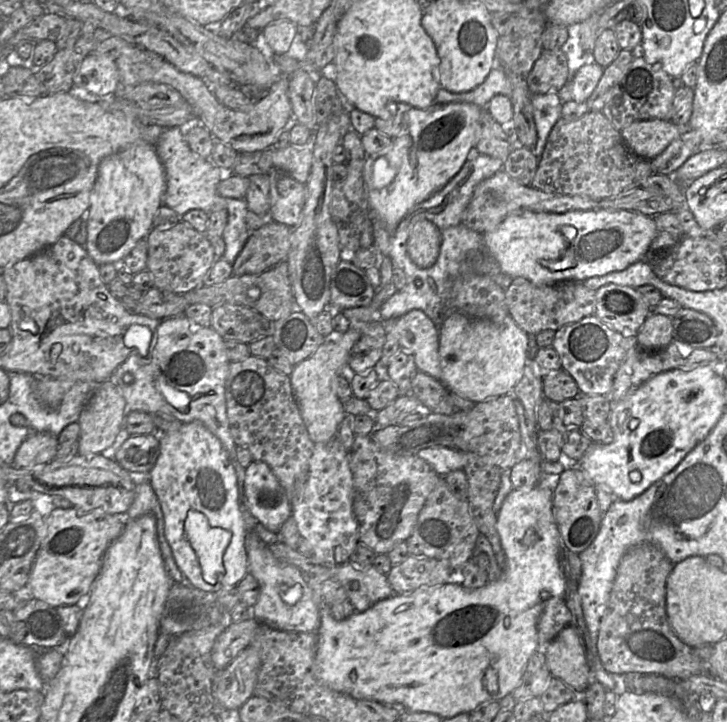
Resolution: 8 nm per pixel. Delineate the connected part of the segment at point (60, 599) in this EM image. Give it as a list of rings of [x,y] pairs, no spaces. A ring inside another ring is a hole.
[[[55,507],[45,517],[44,538],[27,583],[33,597],[54,608],[76,605],[86,597],[100,574],[107,549],[123,532],[125,523],[125,515],[112,515],[101,509],[85,512],[74,507],[68,509]]]

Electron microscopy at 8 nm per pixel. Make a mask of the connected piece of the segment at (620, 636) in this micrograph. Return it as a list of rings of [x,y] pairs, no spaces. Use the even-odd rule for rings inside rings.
[[[651,543],[637,545],[622,557],[597,640],[598,655],[606,671],[657,674],[670,679],[709,674],[708,661],[696,656],[693,647],[680,640],[669,623],[666,583],[673,567],[664,552]]]

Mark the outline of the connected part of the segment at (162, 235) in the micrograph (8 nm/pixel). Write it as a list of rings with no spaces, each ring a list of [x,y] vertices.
[[[180,221],[170,228],[152,227],[146,236],[148,259],[146,270],[151,274],[155,288],[176,294],[185,294],[199,286],[217,257],[205,233],[198,232]]]

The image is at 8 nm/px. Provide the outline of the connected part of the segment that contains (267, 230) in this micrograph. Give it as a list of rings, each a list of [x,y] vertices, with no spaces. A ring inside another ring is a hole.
[[[274,221],[252,231],[233,263],[233,276],[260,274],[287,260],[292,228]]]

